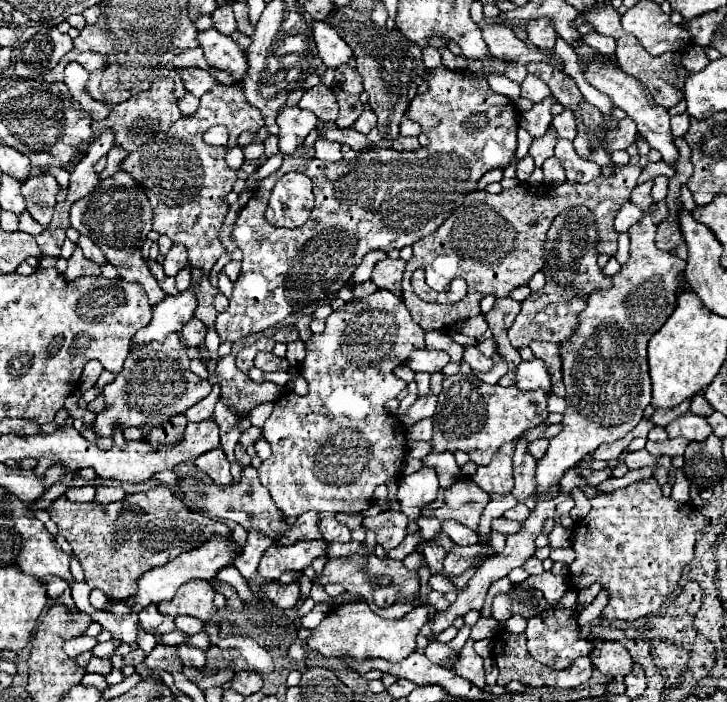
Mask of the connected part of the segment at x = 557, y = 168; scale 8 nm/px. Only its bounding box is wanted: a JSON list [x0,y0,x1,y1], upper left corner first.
[542,157,566,187]

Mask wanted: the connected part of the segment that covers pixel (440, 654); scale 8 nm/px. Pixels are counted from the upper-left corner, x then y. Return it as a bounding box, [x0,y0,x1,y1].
[426,641,458,665]

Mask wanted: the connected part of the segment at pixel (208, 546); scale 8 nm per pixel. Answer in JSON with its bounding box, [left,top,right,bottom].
[134,537,242,613]

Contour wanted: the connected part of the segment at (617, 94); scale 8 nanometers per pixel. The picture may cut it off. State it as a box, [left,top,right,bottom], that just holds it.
[584,59,679,165]

